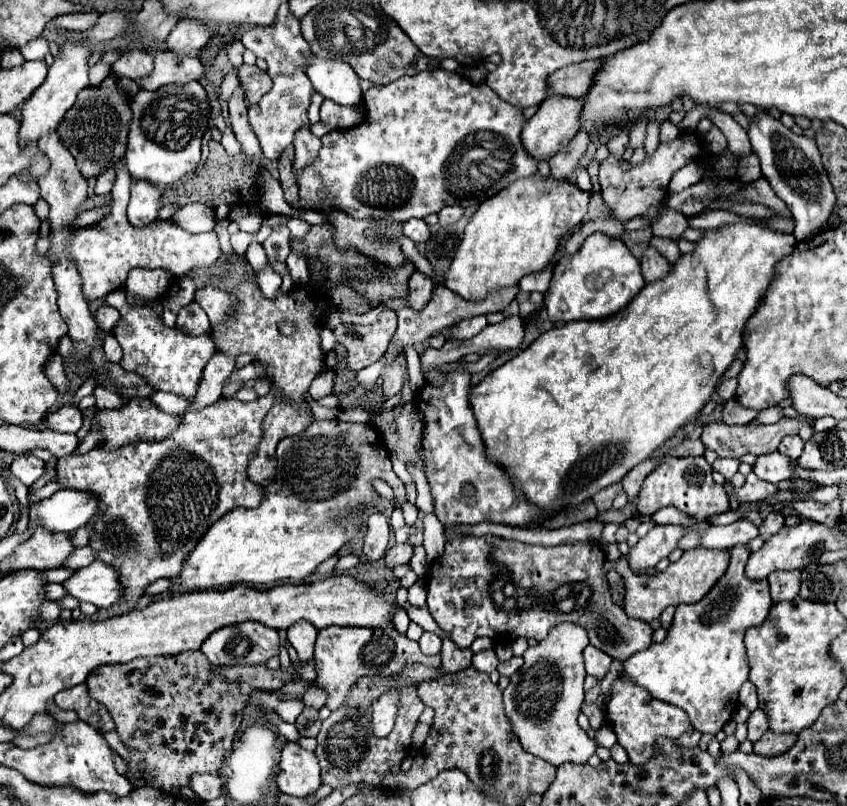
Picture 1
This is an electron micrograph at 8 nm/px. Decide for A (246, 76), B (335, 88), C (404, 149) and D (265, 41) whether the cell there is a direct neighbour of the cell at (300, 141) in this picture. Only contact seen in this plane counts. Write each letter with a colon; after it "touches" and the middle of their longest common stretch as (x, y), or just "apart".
A: apart
B: apart
C: touches (315, 156)
D: touches (296, 131)

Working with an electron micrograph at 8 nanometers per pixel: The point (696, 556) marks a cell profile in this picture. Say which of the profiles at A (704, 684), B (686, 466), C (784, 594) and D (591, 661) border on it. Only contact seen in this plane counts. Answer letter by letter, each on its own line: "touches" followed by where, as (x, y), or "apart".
A: touches (711, 586)
B: apart
C: apart
D: apart

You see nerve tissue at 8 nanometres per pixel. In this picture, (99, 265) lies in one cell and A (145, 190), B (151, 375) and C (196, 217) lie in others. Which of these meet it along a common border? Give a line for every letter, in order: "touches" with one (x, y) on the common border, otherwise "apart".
A: touches (126, 211)
B: touches (111, 292)
C: touches (187, 230)

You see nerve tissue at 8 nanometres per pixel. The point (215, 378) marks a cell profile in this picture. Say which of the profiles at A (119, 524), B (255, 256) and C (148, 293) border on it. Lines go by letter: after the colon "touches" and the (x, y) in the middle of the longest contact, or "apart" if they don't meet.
A: touches (205, 406)
B: apart
C: apart

